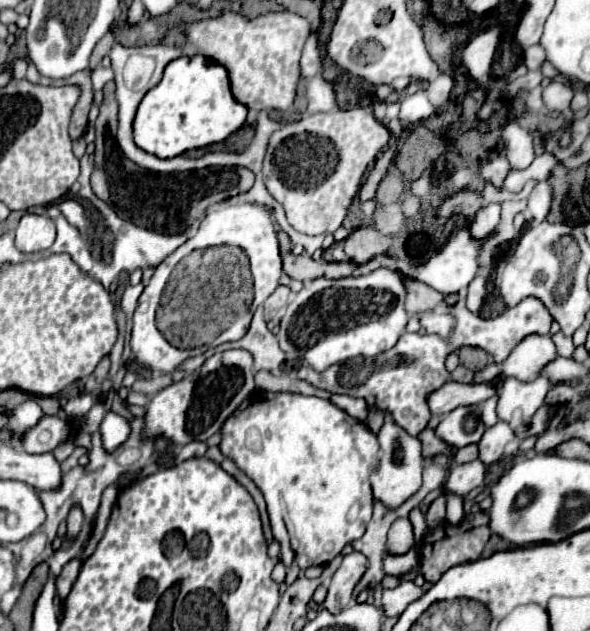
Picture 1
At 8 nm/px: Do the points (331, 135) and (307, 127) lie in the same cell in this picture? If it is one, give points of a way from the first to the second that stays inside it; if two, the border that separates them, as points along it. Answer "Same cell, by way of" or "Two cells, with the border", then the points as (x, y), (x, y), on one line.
Same cell, by way of (321, 130)

